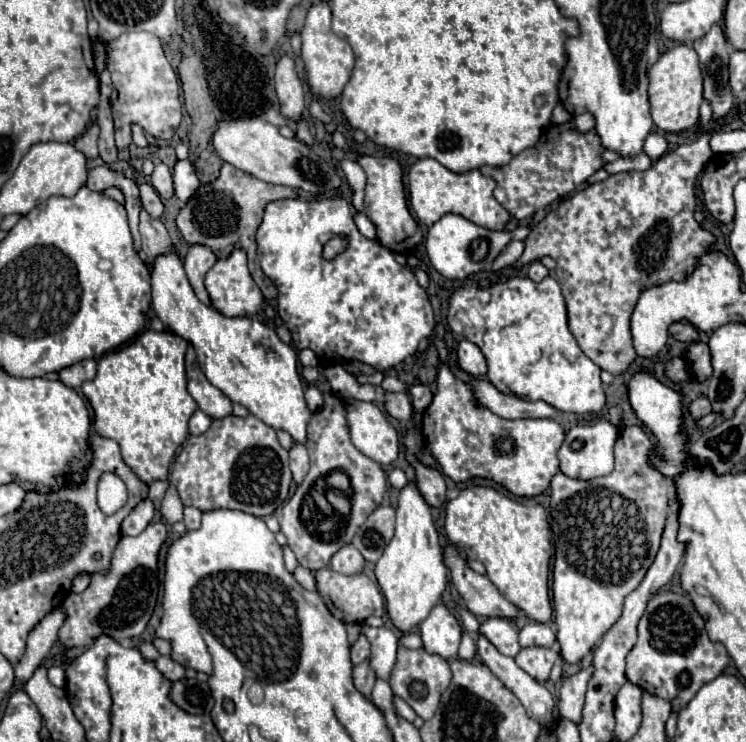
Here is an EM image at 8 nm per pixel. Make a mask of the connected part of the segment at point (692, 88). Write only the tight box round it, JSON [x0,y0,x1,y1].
[649,44,703,132]

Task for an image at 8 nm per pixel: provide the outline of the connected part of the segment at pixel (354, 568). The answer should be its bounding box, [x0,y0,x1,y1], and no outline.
[331,544,365,574]

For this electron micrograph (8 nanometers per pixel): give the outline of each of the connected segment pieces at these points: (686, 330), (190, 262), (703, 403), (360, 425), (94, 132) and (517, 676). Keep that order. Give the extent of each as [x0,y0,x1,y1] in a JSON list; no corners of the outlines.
[[669,322,699,342],[185,244,217,306],[687,398,711,420],[347,400,399,466],[73,110,99,160],[477,634,555,726]]

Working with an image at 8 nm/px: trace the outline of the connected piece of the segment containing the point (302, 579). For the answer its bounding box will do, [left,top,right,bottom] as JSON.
[293,566,315,590]

